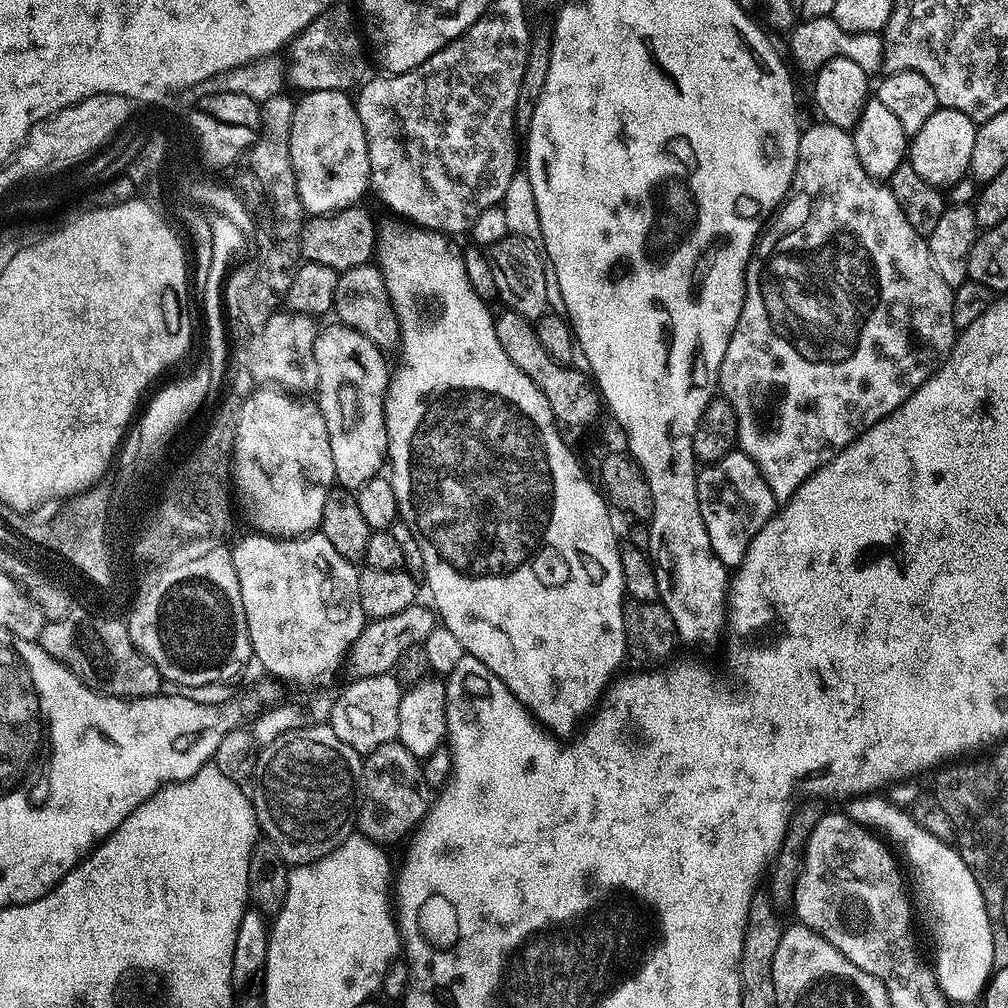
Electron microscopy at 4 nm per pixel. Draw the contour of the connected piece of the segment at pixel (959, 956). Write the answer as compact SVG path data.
M858 798L849 803L847 819L869 826L887 837L893 845L901 844L904 847L903 859L906 864L908 859L912 867L911 883L912 880L916 883L916 892L921 896L920 904L928 911L928 920L936 935L936 976L939 987L953 1001L956 999L962 1004L968 1004L971 1000L979 1001L994 971L995 935L992 932L994 921L988 917L982 902L982 890L978 890L974 874L960 857L959 851L934 838L934 834L930 834L923 823L908 818L903 807L892 804L888 798L876 799L880 798Z

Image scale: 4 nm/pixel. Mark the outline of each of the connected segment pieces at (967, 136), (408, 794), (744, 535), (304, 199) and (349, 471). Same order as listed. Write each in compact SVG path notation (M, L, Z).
M937 107L930 118L926 118L922 130L911 137L910 147L906 157L907 163L926 182L935 188L947 190L958 183L964 176L969 175L970 153L974 150L977 121L971 120L962 110Z
M399 739L391 740L367 753L362 760L362 803L358 808L358 832L373 844L389 846L395 840L403 841L413 828L423 819L429 801L424 800L425 789L422 787L422 764Z
M734 450L717 464L699 473L696 493L698 494L698 506L702 510L702 522L706 526L706 534L710 534L710 546L714 554L724 563L725 568L729 570L739 568L754 534L758 534L758 530L762 530L762 526L766 526L768 519L776 515L778 511L778 501L774 498L770 486L766 486L766 478L762 478L758 466L747 454Z
M316 88L313 92L305 94L301 100L295 101L296 109L294 110L294 118L290 126L290 158L292 159L292 169L296 175L296 189L300 195L300 207L308 214L323 214L326 212L336 212L339 208L351 208L364 196L364 191L369 191L370 177L372 175L372 167L370 166L370 158L368 157L368 147L366 146L366 134L362 130L362 122L358 118L358 110L354 103L353 97L347 96L344 92L339 92L336 88Z
M339 322L331 323L317 331L312 347L320 379L318 407L330 434L336 480L344 488L355 490L370 478L381 475L386 464L388 435L384 425L384 396L388 392L390 364L384 361L377 341Z

